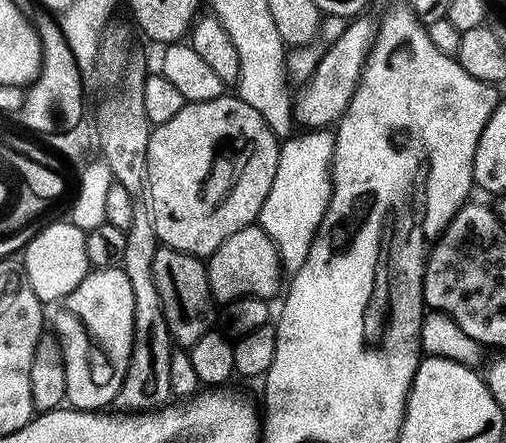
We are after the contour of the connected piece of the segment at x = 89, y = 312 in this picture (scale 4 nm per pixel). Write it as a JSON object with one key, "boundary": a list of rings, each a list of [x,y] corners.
{"boundary":[[[112,266],[106,270],[90,269],[89,275],[71,292],[67,299],[69,305],[87,324],[90,338],[105,345],[113,362],[120,366],[129,366],[129,357],[133,347],[133,317],[135,316],[135,296],[131,292],[131,280],[127,280],[124,269]]]}

